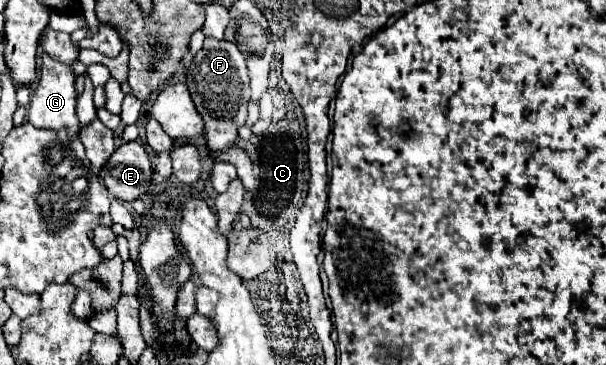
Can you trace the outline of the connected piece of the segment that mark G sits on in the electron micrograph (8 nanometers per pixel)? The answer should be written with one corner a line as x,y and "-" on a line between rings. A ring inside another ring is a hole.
42,54
42,68
40,68
38,88
32,94
30,110
28,110
30,124
36,126
36,128
52,128
52,130
68,128
70,136
74,136
80,128
80,122
76,118
76,98
78,98
78,92
74,88
72,66
58,62
54,58
50,58
48,54

